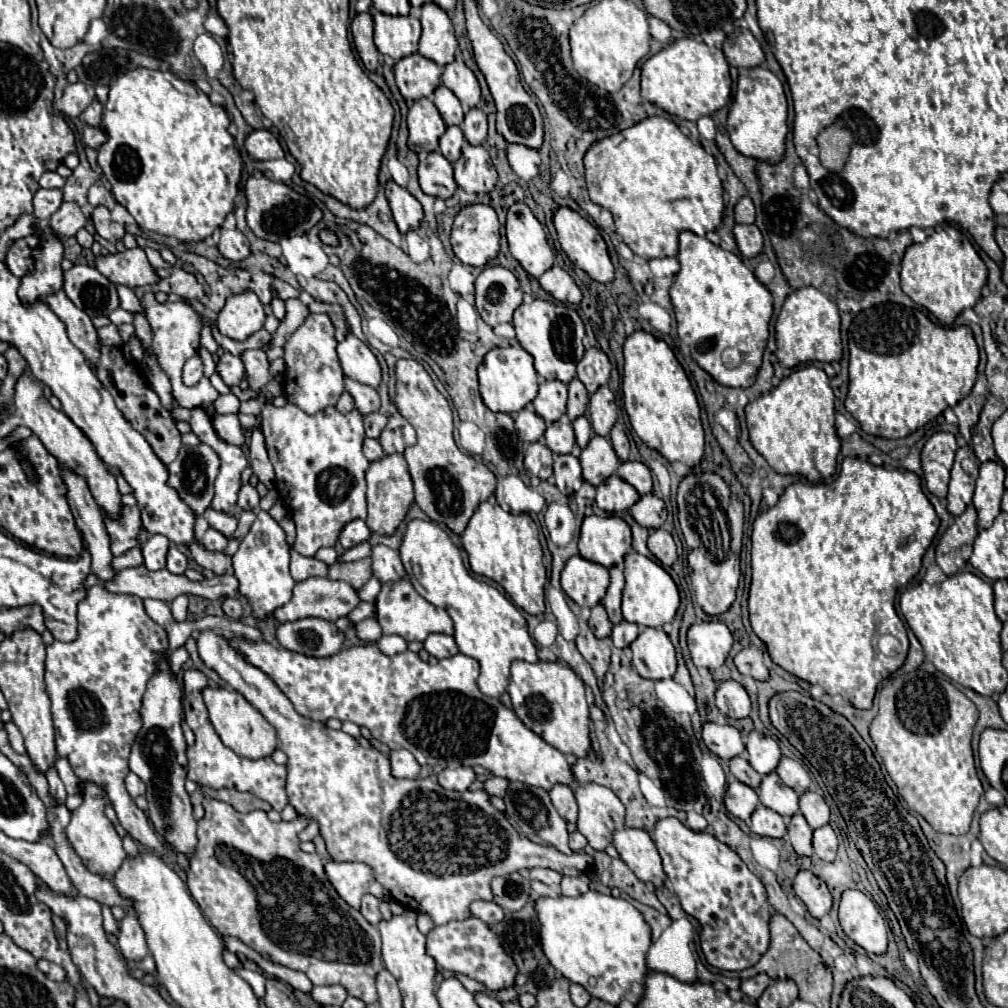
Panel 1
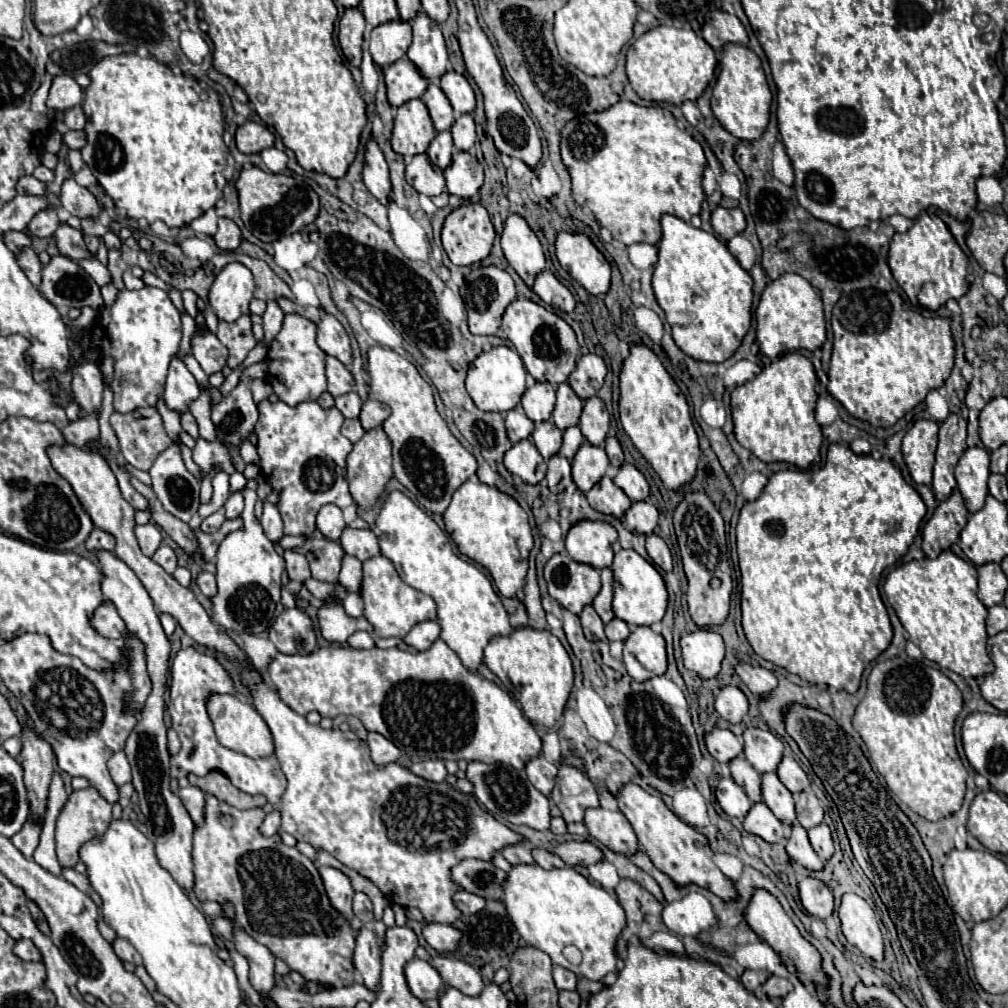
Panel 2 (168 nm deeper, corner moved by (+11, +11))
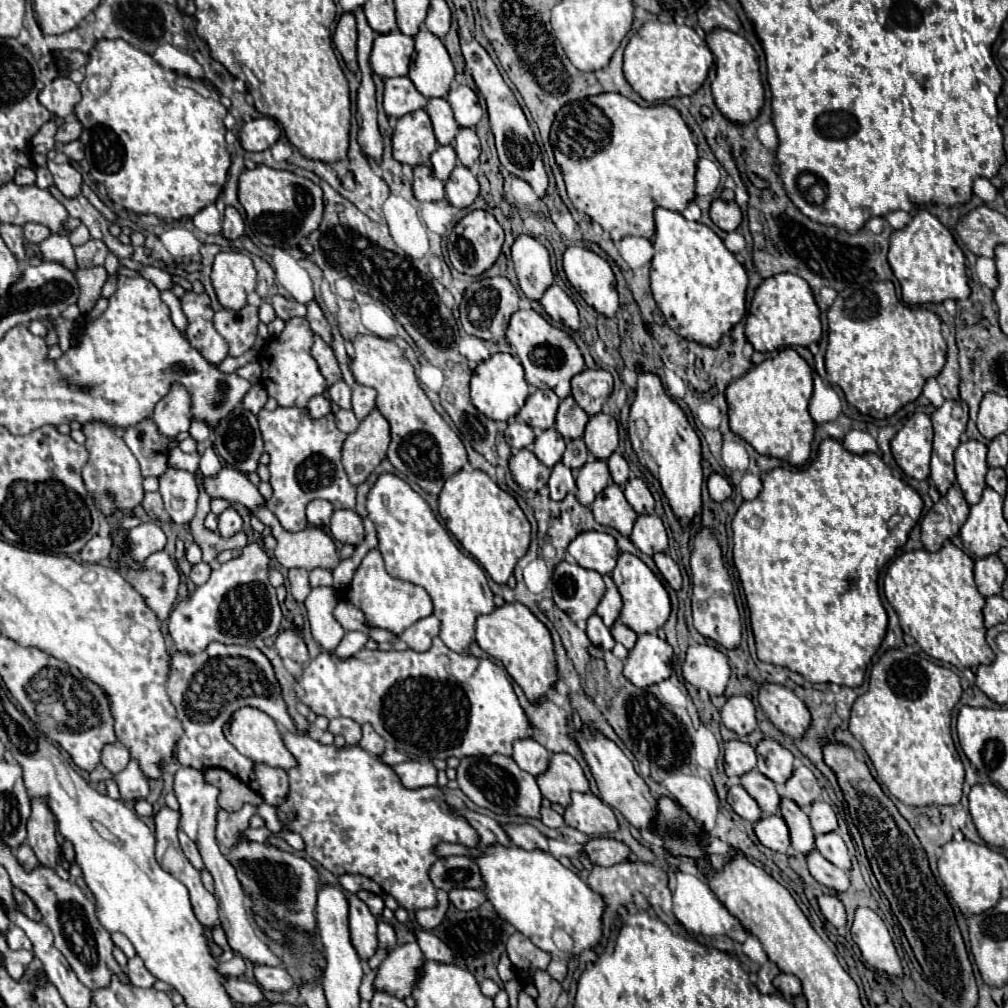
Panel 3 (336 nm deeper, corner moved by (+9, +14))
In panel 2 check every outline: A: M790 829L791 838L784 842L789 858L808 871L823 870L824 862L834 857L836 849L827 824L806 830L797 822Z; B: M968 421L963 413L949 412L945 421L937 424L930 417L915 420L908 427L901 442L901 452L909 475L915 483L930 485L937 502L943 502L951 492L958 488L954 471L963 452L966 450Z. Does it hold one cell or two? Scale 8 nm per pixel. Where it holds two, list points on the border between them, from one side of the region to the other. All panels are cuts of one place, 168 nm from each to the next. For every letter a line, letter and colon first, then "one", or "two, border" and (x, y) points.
A: two, border (807, 830), (808, 840), (812, 849), (824, 861)
B: two, border (939, 424), (931, 473), (931, 485)

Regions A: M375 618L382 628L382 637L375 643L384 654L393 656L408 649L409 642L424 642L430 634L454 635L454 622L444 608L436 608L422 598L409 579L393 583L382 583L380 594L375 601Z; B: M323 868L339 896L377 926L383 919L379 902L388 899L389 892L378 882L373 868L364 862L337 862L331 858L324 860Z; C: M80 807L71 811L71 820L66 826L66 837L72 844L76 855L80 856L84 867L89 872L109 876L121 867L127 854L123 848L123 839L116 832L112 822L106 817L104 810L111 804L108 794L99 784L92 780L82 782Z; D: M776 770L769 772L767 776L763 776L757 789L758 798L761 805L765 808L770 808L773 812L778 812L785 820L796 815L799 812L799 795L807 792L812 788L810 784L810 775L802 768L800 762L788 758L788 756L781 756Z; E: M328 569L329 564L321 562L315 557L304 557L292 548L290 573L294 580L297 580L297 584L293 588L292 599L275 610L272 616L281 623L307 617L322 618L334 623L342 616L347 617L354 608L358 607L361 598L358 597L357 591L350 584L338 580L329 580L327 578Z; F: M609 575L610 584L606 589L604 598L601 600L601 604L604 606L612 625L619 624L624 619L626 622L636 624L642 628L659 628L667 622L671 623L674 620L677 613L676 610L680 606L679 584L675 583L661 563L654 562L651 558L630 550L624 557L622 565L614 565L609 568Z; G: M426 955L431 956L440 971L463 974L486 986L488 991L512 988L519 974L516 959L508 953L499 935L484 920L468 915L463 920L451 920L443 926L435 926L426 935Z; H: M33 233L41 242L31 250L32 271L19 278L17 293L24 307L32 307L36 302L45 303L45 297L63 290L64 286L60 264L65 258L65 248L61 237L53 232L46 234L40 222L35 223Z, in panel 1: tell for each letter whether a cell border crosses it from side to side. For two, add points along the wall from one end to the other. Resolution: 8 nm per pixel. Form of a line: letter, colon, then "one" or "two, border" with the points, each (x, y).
A: two, border (383, 635), (395, 633), (407, 642)
B: two, border (380, 899), (373, 895), (365, 894), (360, 899), (359, 909)
C: one
D: two, border (775, 771), (786, 784), (798, 795)
E: two, border (326, 577), (311, 575), (297, 582)
F: two, border (622, 565), (624, 585), (621, 592), (620, 610), (623, 618)
G: one
H: one

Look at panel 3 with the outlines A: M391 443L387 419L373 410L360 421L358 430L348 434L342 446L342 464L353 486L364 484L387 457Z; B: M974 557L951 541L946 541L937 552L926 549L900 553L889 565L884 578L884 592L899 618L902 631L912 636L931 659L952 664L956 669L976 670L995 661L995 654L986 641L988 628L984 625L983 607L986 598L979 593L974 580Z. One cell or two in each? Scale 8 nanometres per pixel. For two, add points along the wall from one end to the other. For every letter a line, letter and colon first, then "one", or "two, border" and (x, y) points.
A: one
B: one

